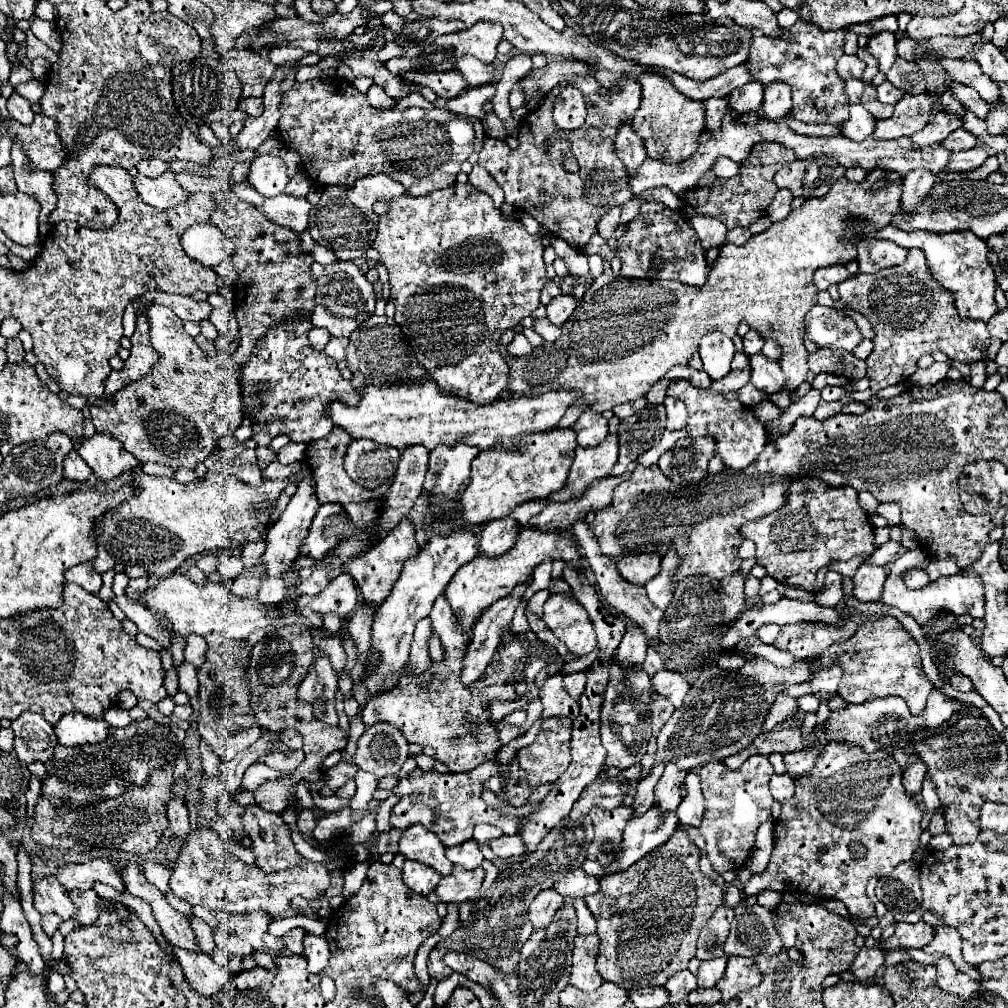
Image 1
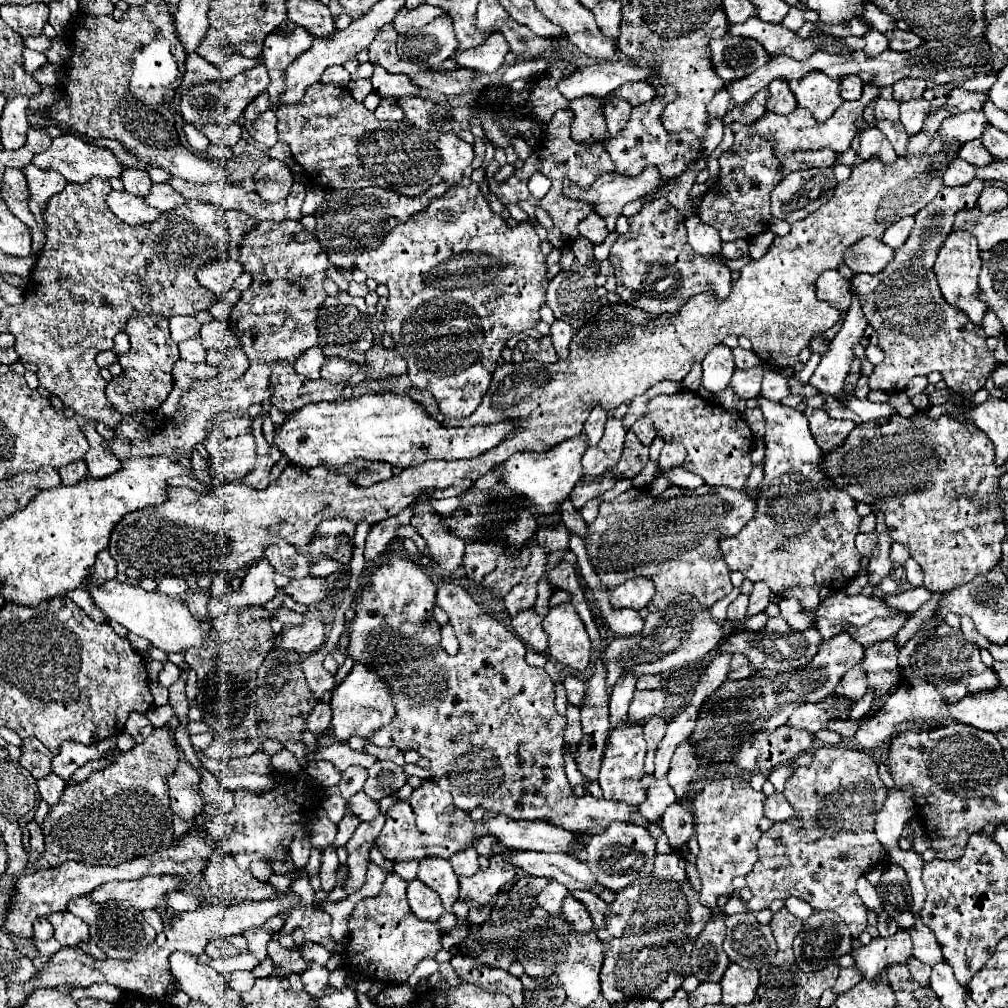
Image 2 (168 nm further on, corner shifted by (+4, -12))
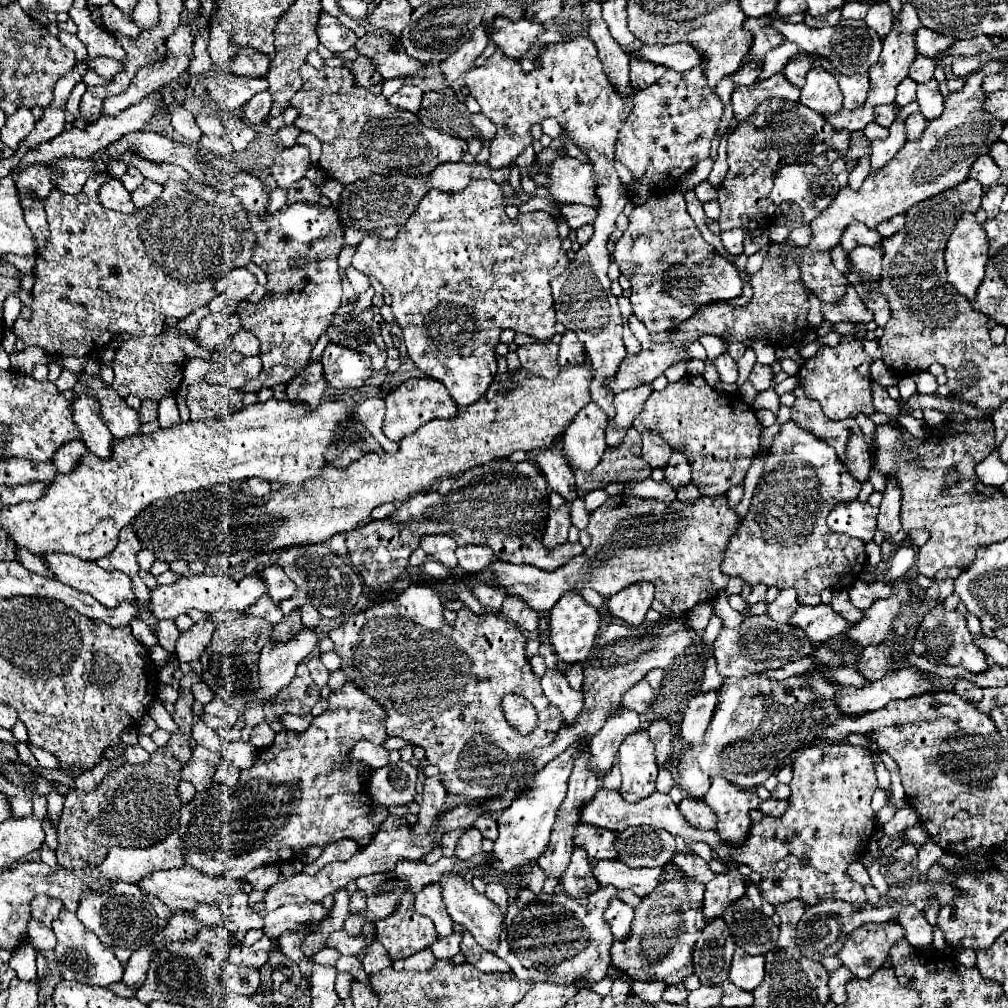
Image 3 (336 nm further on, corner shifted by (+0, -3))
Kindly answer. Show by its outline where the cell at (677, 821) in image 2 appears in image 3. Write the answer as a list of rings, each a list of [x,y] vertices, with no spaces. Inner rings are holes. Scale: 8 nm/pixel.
[[[684,797],[678,803],[678,811],[684,815],[684,819],[692,827],[696,827],[696,829],[714,829],[714,811],[710,811],[702,799]]]

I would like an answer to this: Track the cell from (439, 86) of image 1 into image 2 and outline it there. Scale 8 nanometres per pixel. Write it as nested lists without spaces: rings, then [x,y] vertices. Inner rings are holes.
[[[374,66],[372,72],[372,92],[380,98],[402,98],[402,96],[424,96],[422,88],[414,88],[408,76],[404,74],[388,74],[382,66]]]

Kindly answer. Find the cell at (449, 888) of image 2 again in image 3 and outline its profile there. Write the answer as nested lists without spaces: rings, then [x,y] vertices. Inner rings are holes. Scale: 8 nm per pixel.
[[[444,873],[440,877],[440,887],[442,887],[442,895],[444,895],[444,903],[448,907],[448,913],[452,917],[454,923],[462,925],[466,931],[470,931],[474,935],[474,939],[486,949],[486,951],[496,951],[498,947],[498,935],[502,929],[502,913],[498,909],[498,905],[494,905],[490,899],[486,899],[486,895],[480,895],[474,891],[472,883],[468,883],[462,875],[458,873]]]

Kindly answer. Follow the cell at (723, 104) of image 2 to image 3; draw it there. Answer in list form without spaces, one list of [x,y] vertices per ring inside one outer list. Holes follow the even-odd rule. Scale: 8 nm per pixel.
[[[746,63],[734,73],[734,87],[750,85],[758,79],[758,75],[760,75],[760,65],[758,63]]]

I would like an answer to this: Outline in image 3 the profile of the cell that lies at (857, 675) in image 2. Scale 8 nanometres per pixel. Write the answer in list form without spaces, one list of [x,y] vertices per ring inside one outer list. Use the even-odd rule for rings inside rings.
[[[886,643],[866,647],[856,665],[856,671],[868,681],[882,679],[890,669],[896,669],[896,663],[892,661],[892,649]]]

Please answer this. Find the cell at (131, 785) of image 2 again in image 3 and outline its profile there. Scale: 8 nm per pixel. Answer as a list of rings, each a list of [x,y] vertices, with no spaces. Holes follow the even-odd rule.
[[[194,671],[184,675],[180,679],[180,689],[182,689],[182,695],[180,699],[176,701],[176,709],[172,713],[172,719],[174,723],[178,725],[178,731],[170,735],[170,741],[166,747],[158,747],[156,753],[152,753],[152,759],[144,765],[132,765],[132,763],[124,763],[122,767],[114,769],[114,771],[108,771],[104,775],[104,779],[96,785],[94,791],[86,793],[82,789],[72,789],[68,795],[66,795],[66,801],[64,801],[64,809],[62,809],[62,815],[58,819],[58,829],[56,829],[56,835],[58,835],[58,849],[56,849],[56,857],[58,857],[58,865],[60,867],[68,867],[68,869],[74,869],[74,867],[84,867],[84,865],[90,865],[90,863],[100,863],[106,853],[110,851],[110,847],[118,845],[118,847],[148,847],[148,845],[154,845],[158,841],[164,841],[178,825],[178,817],[180,817],[180,797],[176,793],[178,789],[178,775],[180,775],[180,769],[184,767],[184,763],[190,759],[192,755],[192,749],[190,749],[190,731],[192,731],[192,693],[190,693],[190,687],[194,683],[200,681],[200,675],[196,675]]]

